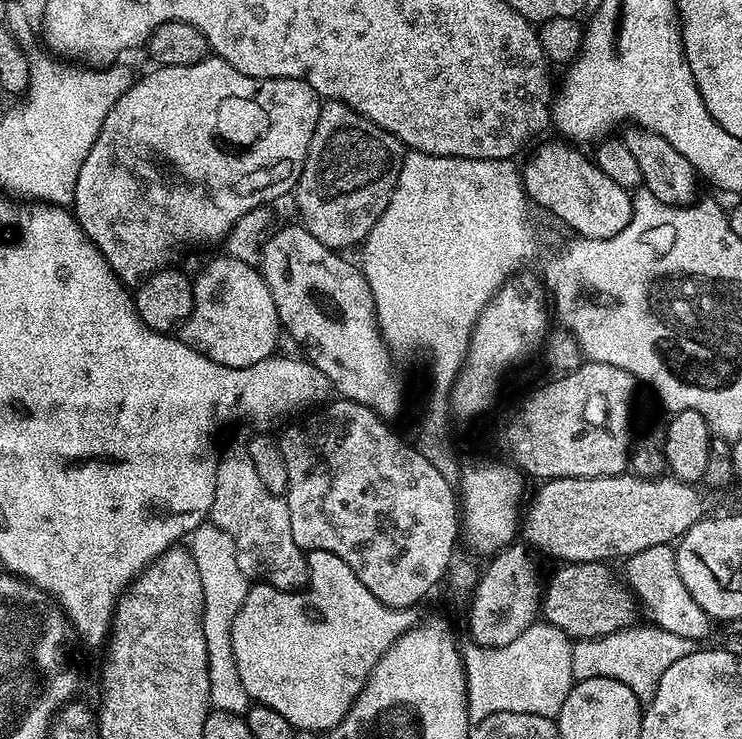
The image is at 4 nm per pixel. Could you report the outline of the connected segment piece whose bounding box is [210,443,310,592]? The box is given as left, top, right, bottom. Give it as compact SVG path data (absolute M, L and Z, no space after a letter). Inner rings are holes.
M243 443L224 448L220 457L211 523L230 534L238 554L238 566L256 582L272 584L283 592L303 589L310 580L310 560L290 534L290 510L283 495L271 492L262 482Z

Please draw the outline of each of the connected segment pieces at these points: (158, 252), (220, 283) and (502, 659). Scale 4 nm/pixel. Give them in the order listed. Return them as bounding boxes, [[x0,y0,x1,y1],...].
[[71,54,322,286],[178,254,282,368],[461,622,575,723]]

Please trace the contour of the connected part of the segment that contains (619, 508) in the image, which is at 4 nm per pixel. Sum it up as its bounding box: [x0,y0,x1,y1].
[522,474,705,564]

